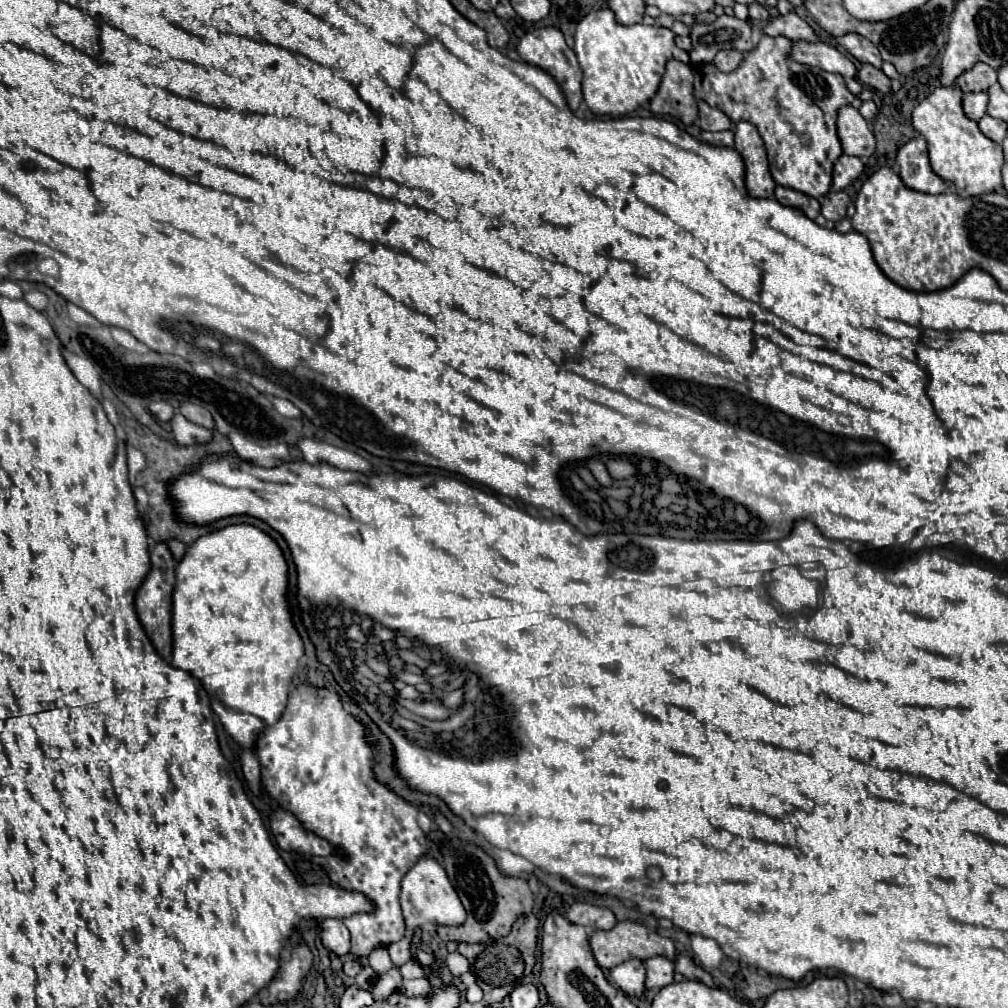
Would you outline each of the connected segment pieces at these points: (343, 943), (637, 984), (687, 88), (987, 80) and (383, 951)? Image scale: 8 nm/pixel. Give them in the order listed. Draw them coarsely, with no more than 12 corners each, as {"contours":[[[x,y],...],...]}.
{"contours":[[[323,920],[323,946],[337,956],[349,952],[343,920]],[[627,960],[611,968],[611,980],[631,998],[645,990],[645,966]],[[677,60],[651,100],[651,110],[697,120],[693,70]],[[977,62],[955,84],[963,92],[983,92],[997,82],[997,72]],[[377,948],[369,956],[369,966],[377,976],[393,966],[387,948]]]}

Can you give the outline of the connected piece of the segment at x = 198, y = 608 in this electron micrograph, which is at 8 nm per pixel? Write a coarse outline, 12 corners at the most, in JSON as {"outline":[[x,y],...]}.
{"outline":[[251,524],[177,564],[173,660],[239,746],[287,706],[303,642]]}

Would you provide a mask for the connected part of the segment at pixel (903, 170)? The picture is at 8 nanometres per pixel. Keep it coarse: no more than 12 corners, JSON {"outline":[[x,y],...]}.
{"outline":[[921,136],[899,148],[901,180],[913,190],[941,194],[949,188],[933,172]]}

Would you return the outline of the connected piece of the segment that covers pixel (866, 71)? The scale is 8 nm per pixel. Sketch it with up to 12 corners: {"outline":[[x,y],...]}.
{"outline":[[863,64],[859,82],[883,94],[891,92],[891,80],[879,68]]}

